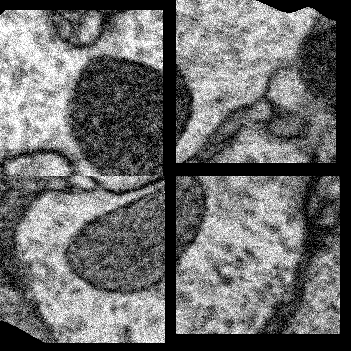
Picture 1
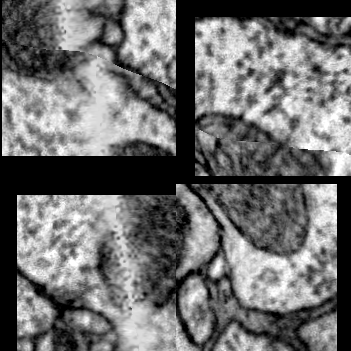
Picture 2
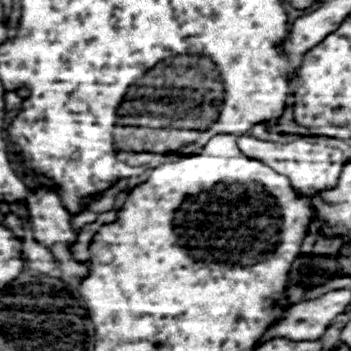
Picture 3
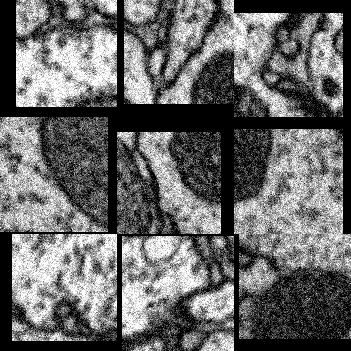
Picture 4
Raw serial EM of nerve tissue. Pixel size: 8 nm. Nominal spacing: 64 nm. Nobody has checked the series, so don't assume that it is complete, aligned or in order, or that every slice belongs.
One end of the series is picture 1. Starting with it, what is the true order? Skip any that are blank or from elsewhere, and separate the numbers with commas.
1, 2, 4, 3

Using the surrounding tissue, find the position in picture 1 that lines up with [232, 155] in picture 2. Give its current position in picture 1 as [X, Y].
[185, 193]

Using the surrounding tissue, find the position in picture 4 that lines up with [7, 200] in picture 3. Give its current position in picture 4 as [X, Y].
[167, 350]

